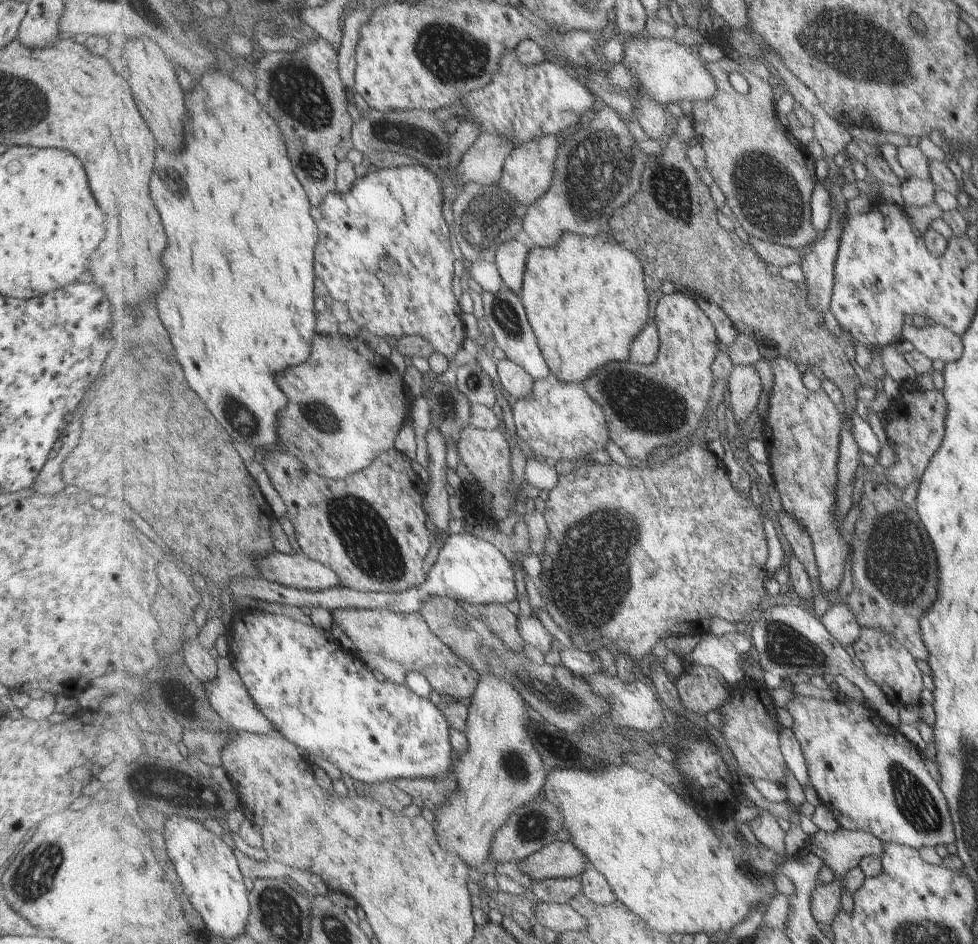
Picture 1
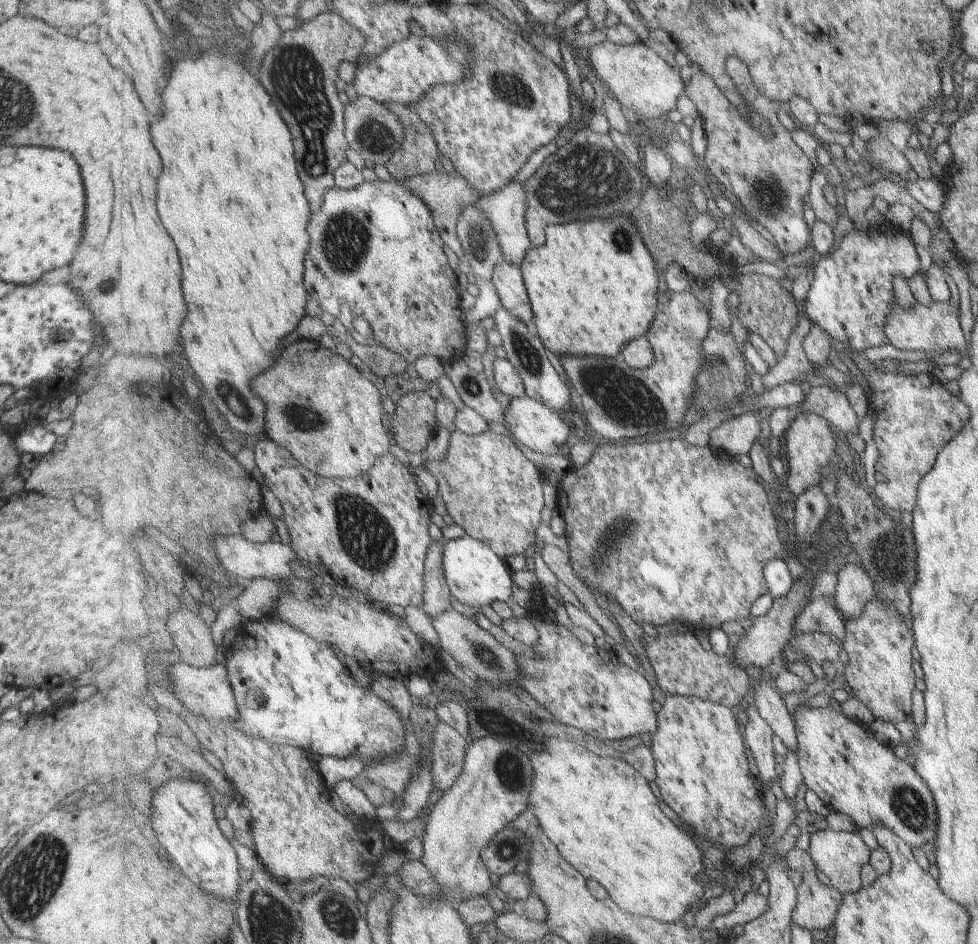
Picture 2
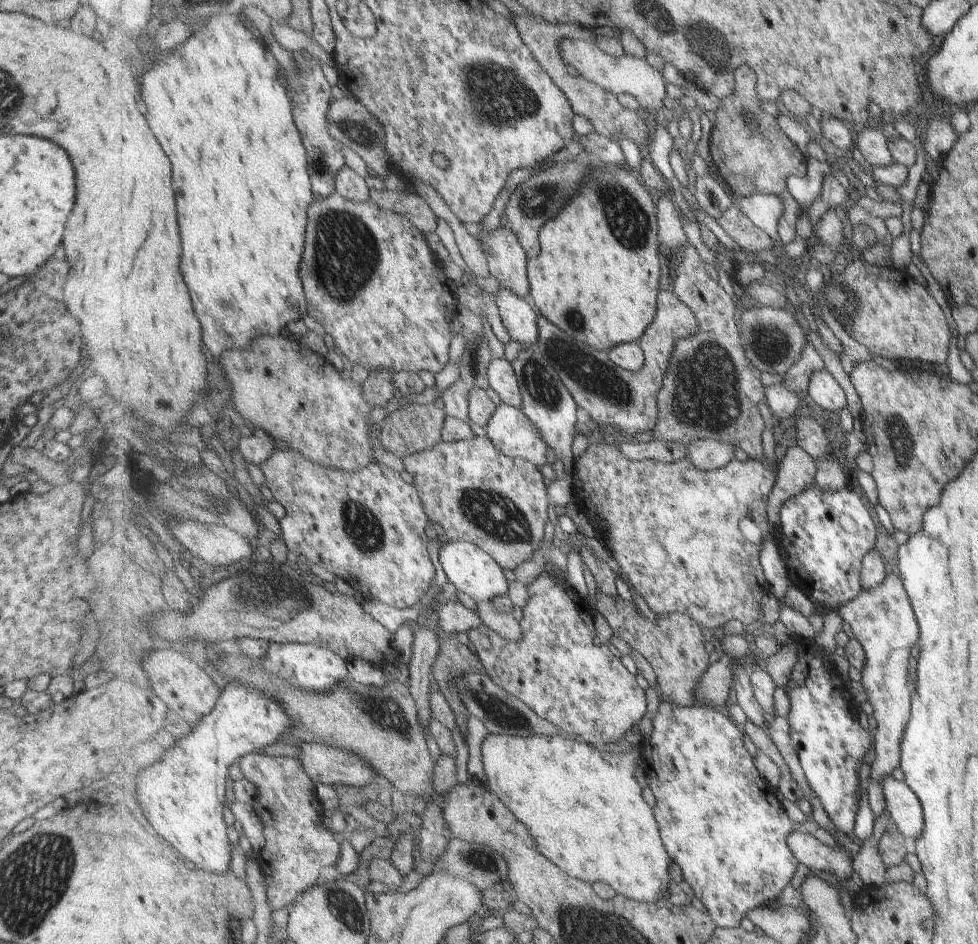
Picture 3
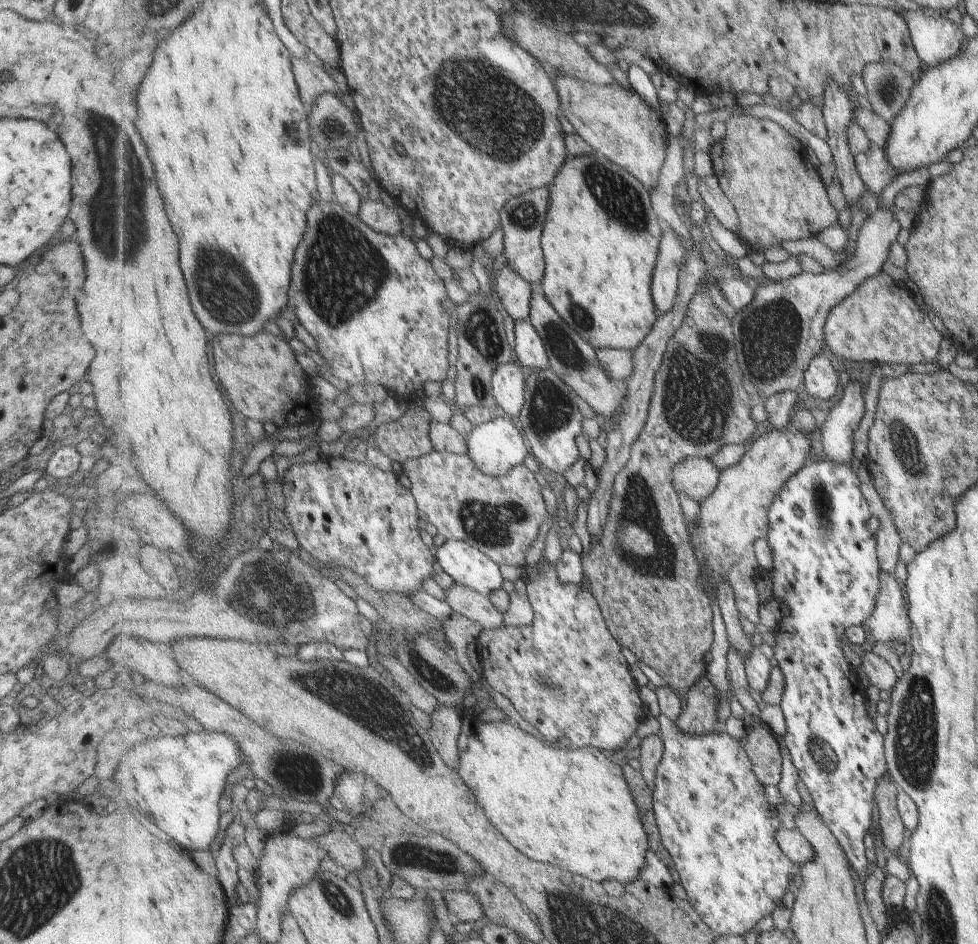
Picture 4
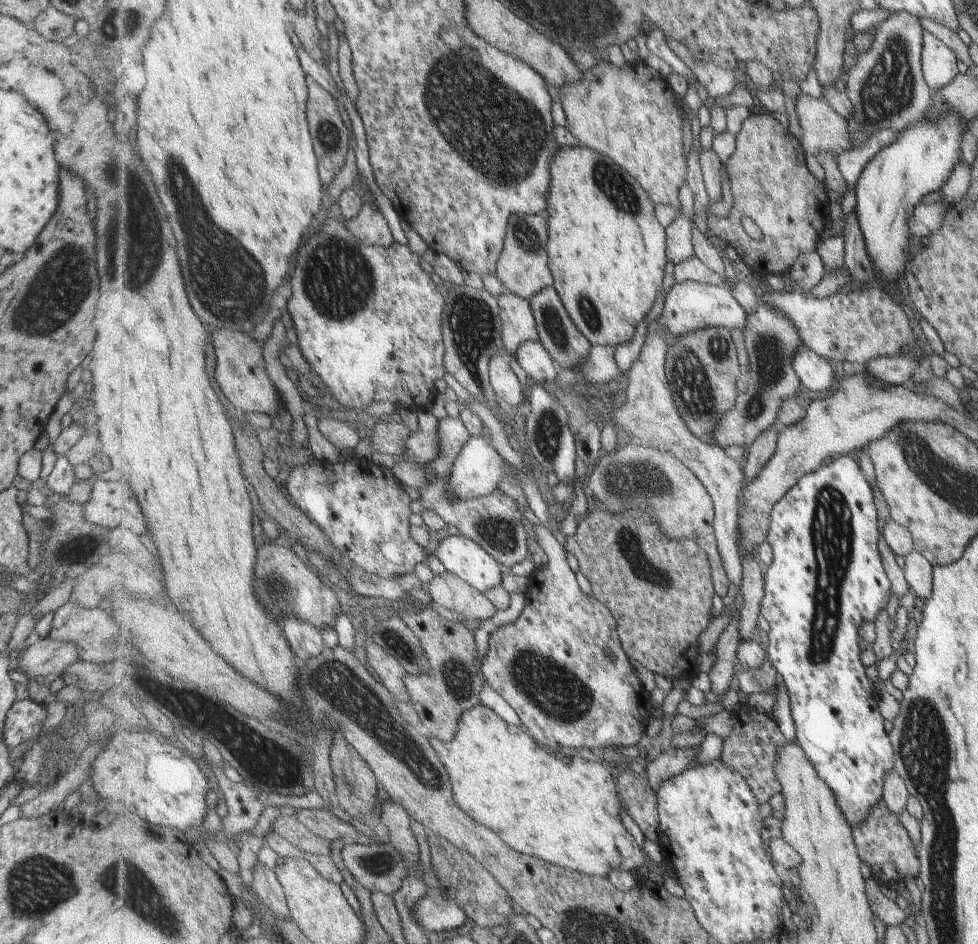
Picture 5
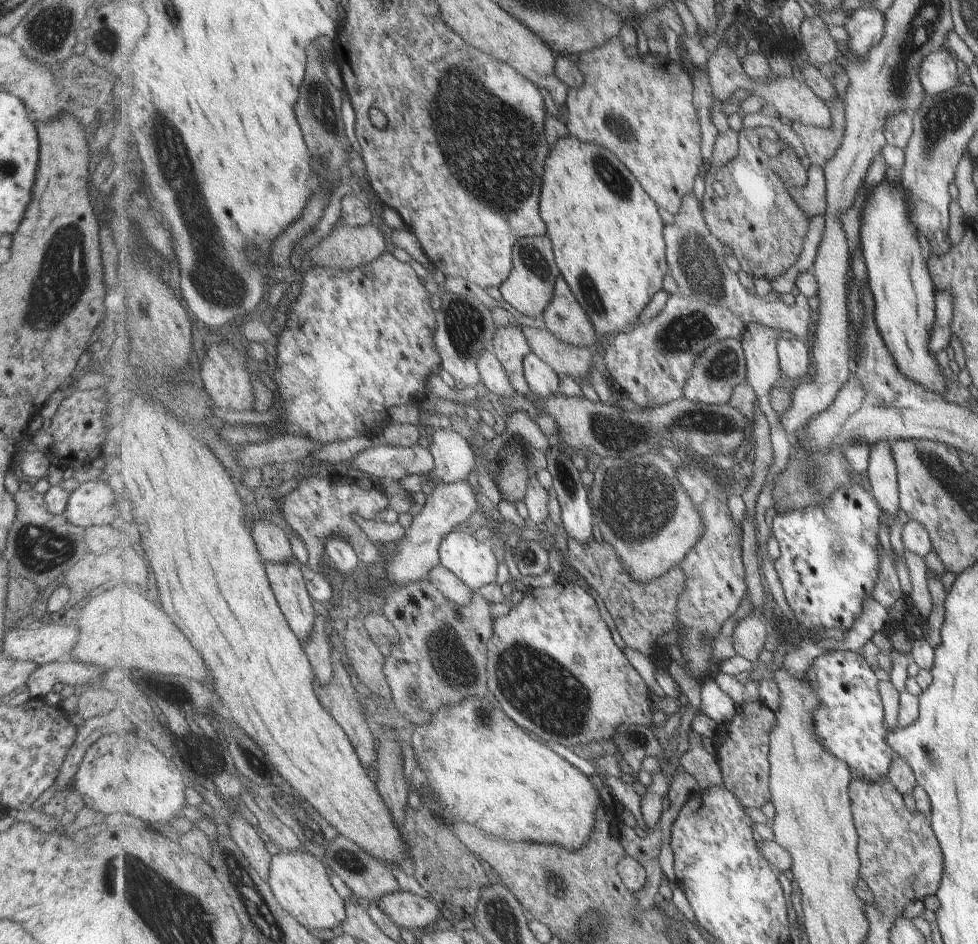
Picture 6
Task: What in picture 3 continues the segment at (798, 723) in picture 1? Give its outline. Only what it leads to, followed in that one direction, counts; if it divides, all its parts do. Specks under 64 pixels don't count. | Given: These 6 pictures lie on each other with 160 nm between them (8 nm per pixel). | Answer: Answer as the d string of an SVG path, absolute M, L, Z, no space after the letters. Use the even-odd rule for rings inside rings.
M890 775L882 777L882 795L891 824L904 836L914 838L920 836L923 828L923 812L919 799L903 781L893 780Z

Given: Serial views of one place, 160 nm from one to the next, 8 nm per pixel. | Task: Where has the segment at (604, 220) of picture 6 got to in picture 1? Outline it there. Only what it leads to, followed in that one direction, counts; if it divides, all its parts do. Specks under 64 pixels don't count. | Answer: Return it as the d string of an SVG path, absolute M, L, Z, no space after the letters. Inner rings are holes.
M573 231L561 233L556 245L533 246L528 256L527 272L520 296L538 336L545 360L555 376L572 383L585 382L601 367L612 362L630 360L633 341L644 332L653 319L646 286L646 270L635 251L624 247L617 239L605 242Z

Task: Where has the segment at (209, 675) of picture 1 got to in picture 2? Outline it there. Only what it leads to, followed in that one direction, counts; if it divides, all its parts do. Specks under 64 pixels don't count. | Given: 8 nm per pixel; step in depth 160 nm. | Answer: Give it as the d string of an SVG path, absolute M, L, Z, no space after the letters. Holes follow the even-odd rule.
M183 607L168 614L166 624L182 660L203 668L217 663L217 646L211 628L198 613Z

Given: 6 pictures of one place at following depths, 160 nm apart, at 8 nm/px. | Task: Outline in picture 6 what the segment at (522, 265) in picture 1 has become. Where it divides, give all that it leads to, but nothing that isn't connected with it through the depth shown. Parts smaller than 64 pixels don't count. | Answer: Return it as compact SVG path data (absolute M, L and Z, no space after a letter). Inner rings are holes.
M530 352L524 359L524 376L530 390L537 397L548 399L559 393L558 372L543 362L535 353Z

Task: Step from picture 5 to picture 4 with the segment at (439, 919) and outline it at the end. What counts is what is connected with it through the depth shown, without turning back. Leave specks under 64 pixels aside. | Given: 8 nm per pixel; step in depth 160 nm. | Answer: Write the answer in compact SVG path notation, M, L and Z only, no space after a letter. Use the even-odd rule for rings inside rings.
M469 890L449 891L443 893L442 896L452 921L474 923L479 922L483 916L487 916L482 904Z

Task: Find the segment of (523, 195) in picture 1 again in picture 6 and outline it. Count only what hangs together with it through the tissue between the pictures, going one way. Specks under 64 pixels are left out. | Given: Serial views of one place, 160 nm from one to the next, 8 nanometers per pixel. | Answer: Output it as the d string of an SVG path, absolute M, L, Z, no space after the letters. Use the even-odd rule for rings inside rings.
M519 326L498 328L492 347L492 351L505 366L513 388L517 388L518 395L523 396L531 391L524 376L524 359L531 352L531 347L523 330Z

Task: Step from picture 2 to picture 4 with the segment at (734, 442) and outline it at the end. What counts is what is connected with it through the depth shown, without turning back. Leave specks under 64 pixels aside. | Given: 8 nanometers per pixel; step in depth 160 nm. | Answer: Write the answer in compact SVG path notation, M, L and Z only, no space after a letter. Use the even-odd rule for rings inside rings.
M708 457L697 460L685 459L673 468L676 490L698 504L703 503L717 488L719 470Z

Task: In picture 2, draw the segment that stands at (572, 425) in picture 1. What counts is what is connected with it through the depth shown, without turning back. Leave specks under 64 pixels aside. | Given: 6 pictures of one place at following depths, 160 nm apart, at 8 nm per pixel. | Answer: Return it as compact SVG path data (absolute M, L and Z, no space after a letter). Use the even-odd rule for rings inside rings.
M528 395L511 399L505 420L507 420L505 427L521 444L543 455L554 455L555 451L558 452L558 448L561 448L569 440L569 432L571 432L569 425L561 417L561 412L551 410L543 402L539 402L539 400Z

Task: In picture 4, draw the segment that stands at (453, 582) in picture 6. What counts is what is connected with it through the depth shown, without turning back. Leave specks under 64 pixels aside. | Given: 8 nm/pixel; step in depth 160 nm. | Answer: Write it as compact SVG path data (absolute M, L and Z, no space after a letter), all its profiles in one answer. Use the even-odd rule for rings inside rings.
M454 582L446 588L444 601L450 604L453 612L465 615L485 629L498 629L505 625L504 614L493 606L493 602L464 584Z

